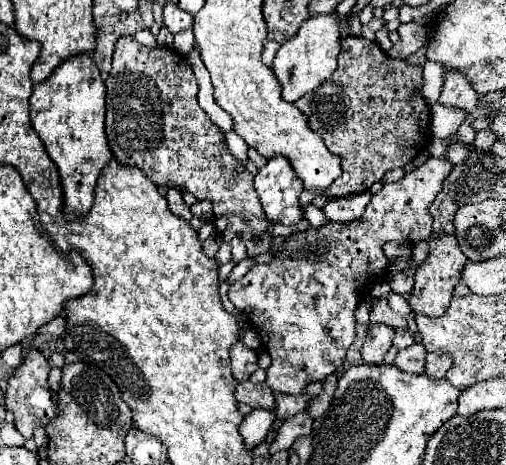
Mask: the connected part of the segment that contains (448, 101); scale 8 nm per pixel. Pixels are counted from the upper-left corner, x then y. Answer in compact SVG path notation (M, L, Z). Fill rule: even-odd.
M446 72L438 104L460 108L468 118L478 108L478 94L472 90L470 82L460 72Z

